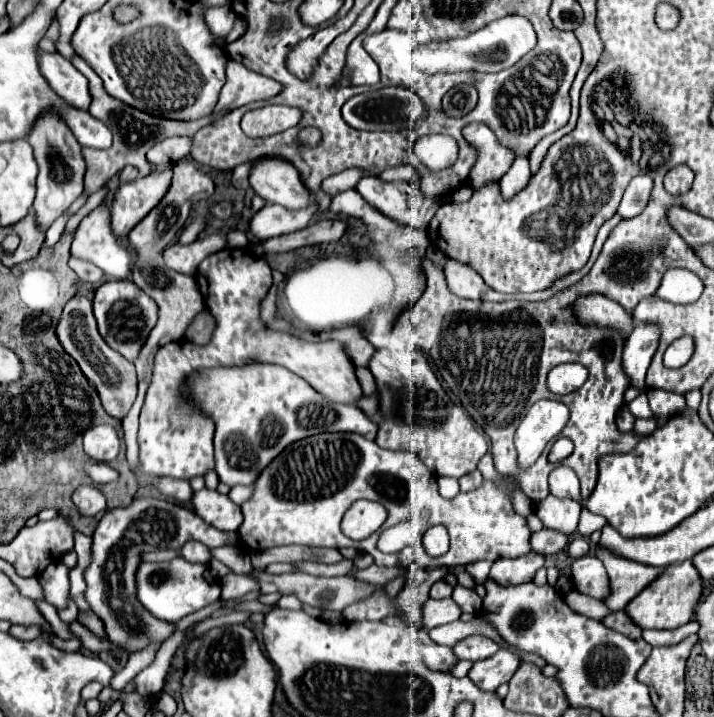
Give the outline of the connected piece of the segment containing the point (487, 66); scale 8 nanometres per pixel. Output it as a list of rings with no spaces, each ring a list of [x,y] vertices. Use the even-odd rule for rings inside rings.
[[[507,15],[497,21],[491,21],[487,27],[471,33],[465,39],[453,39],[445,43],[429,43],[417,49],[417,65],[425,73],[455,73],[455,71],[485,71],[495,73],[513,67],[525,53],[535,45],[535,33],[529,21],[521,15]]]

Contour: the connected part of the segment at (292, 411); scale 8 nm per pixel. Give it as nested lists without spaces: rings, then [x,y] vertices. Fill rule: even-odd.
[[[249,363],[237,369],[201,369],[201,373],[193,375],[193,381],[189,381],[189,387],[193,391],[193,397],[201,401],[201,409],[209,413],[215,421],[215,471],[221,479],[221,483],[235,487],[235,485],[247,485],[253,487],[253,483],[259,479],[261,471],[291,443],[319,435],[325,431],[351,431],[367,435],[375,431],[375,423],[357,407],[357,405],[343,405],[333,403],[325,399],[321,393],[317,393],[305,379],[297,377],[295,373],[289,373],[285,367],[279,365],[267,365],[267,363]]]

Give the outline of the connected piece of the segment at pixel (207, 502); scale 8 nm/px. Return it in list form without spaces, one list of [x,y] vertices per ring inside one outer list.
[[[201,489],[193,495],[195,513],[209,525],[221,531],[237,531],[243,523],[243,513],[227,495],[219,491]]]

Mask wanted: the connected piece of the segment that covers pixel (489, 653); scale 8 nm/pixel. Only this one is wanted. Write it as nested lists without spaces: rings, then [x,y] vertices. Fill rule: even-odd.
[[[469,635],[465,639],[461,639],[455,647],[453,653],[457,655],[457,659],[467,659],[467,661],[483,661],[487,657],[493,657],[501,647],[483,635]]]

